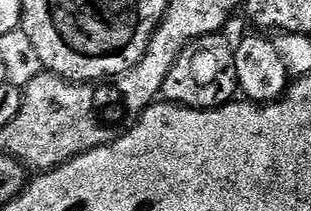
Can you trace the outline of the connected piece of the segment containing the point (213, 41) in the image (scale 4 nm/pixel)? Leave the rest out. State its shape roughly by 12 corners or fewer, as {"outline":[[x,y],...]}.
{"outline":[[234,44],[182,49],[160,98],[210,111],[238,98]]}

